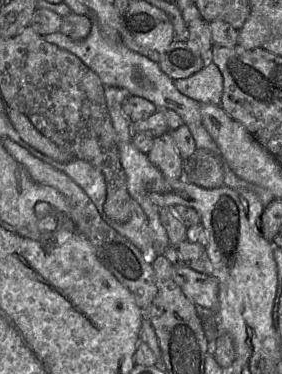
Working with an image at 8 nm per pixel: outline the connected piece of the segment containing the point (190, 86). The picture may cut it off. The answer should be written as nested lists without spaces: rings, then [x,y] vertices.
[[[207,59],[205,66],[190,77],[174,80],[174,85],[182,94],[200,104],[221,105],[223,76],[212,60]]]

